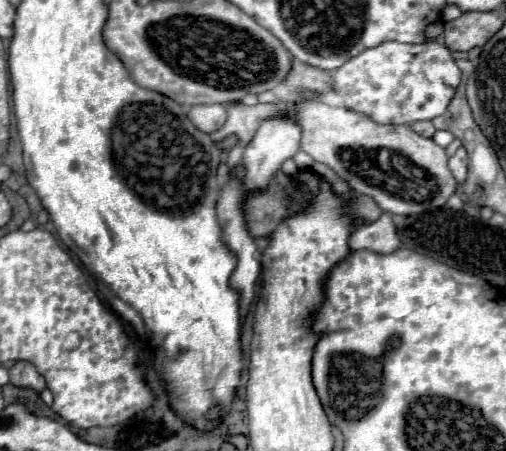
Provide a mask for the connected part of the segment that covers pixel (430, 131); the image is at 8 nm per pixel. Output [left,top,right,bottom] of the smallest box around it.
[412,120,436,138]

